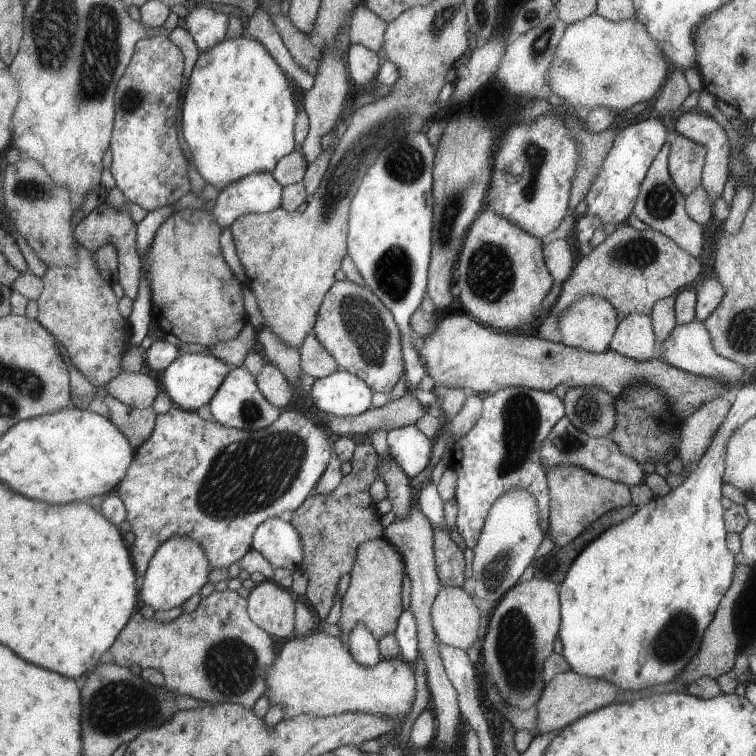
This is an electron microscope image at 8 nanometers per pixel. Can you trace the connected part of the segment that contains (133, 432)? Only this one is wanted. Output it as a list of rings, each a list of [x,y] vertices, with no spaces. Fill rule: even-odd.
[[[103,393],[101,399],[110,411],[110,419],[137,449],[155,431],[156,412],[152,405],[145,409],[134,408],[110,394]]]

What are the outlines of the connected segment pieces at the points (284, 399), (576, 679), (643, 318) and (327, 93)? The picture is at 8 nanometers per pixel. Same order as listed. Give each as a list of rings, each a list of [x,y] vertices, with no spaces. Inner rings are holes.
[[[265,364],[256,378],[259,379],[260,390],[274,406],[286,408],[294,400],[291,384],[275,364]]]
[[[572,670],[557,674],[543,690],[543,696],[535,704],[538,709],[538,735],[564,728],[580,717],[605,707],[615,700],[619,687],[603,678],[585,677]]]
[[[630,313],[620,321],[612,339],[612,350],[624,356],[647,361],[656,357],[658,335],[651,314]]]
[[[322,49],[321,63],[316,74],[315,85],[304,96],[304,108],[309,116],[309,133],[300,147],[305,159],[312,164],[323,151],[322,136],[331,132],[340,120],[342,106],[348,94],[348,81],[346,62],[342,56],[338,57],[333,51]]]

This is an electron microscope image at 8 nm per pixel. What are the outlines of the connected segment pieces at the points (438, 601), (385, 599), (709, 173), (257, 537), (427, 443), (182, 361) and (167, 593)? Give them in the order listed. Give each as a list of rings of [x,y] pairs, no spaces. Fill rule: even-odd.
[[[442,587],[431,608],[431,619],[438,640],[463,651],[478,640],[480,612],[466,587]]]
[[[375,538],[359,546],[359,556],[352,574],[347,576],[342,591],[340,640],[346,643],[349,636],[360,625],[366,625],[377,639],[394,633],[402,612],[402,578],[404,560],[400,551],[385,538]]]
[[[679,112],[675,116],[674,128],[678,135],[691,138],[707,147],[706,164],[703,166],[702,186],[708,193],[710,202],[722,196],[724,184],[728,180],[728,154],[730,145],[725,128],[714,120],[714,116],[698,114],[699,112]]]
[[[270,517],[255,530],[252,549],[256,549],[272,566],[295,571],[303,561],[303,548],[297,528],[291,521]]]
[[[411,424],[387,431],[387,443],[390,457],[414,478],[428,466],[434,440]]]
[[[184,354],[176,358],[166,370],[163,370],[162,384],[174,406],[184,411],[196,411],[215,397],[220,385],[234,368],[235,366],[231,363],[224,362],[224,359],[216,358],[212,354]]]
[[[182,535],[167,538],[154,554],[147,572],[143,574],[141,582],[140,600],[142,605],[148,604],[156,611],[167,611],[180,607],[184,600],[198,594],[200,588],[208,582],[211,563],[207,559],[206,551],[199,542],[192,537]]]

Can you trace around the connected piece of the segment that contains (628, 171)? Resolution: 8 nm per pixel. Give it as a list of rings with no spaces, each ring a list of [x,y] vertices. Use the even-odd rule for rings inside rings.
[[[658,118],[642,120],[619,130],[606,160],[587,192],[585,200],[588,203],[588,211],[585,214],[598,218],[600,226],[606,223],[620,225],[626,222],[629,214],[634,210],[638,191],[647,178],[648,169],[662,152],[668,136],[666,126]]]

